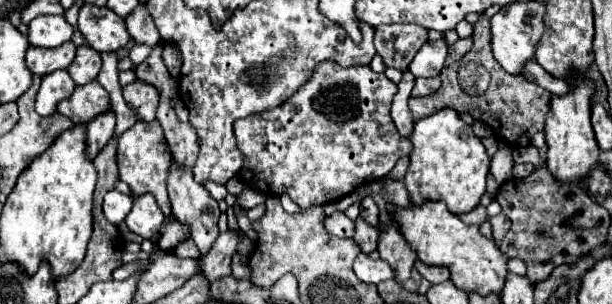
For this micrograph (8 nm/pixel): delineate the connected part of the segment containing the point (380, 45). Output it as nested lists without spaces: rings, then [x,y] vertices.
[[[378,25],[374,47],[388,67],[404,71],[426,43],[426,35],[426,29],[414,25]]]

